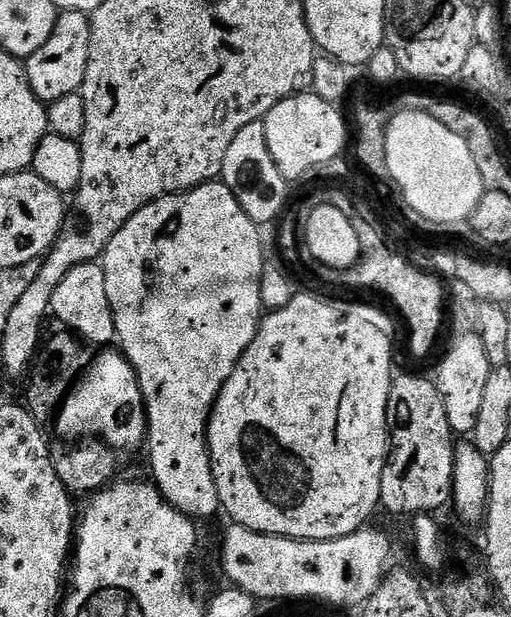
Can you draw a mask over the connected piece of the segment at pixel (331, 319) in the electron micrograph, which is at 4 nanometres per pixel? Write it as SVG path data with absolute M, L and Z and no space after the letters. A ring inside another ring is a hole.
M298 292L287 307L266 312L255 339L251 339L251 347L243 351L235 371L231 371L231 379L223 383L209 416L209 457L213 460L213 478L219 491L221 509L229 512L230 522L256 533L290 537L296 541L330 541L366 528L370 524L369 516L378 512L383 467L389 462L387 399L391 395L394 376L393 329L379 310L369 305L348 305L345 301L324 301L313 293Z

